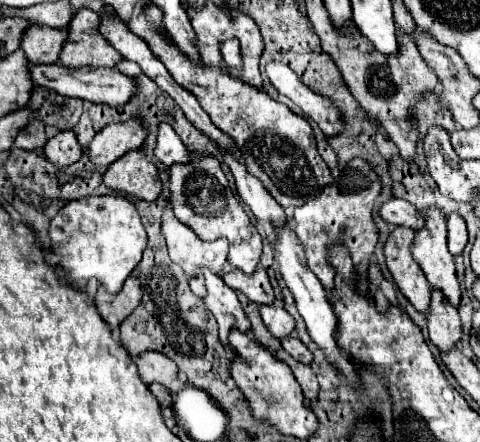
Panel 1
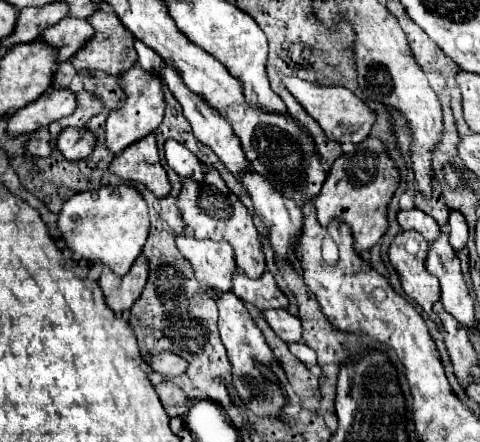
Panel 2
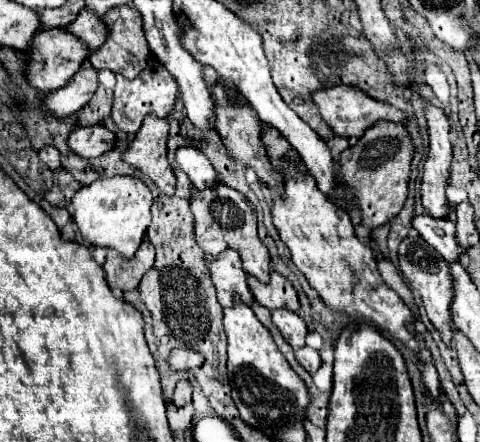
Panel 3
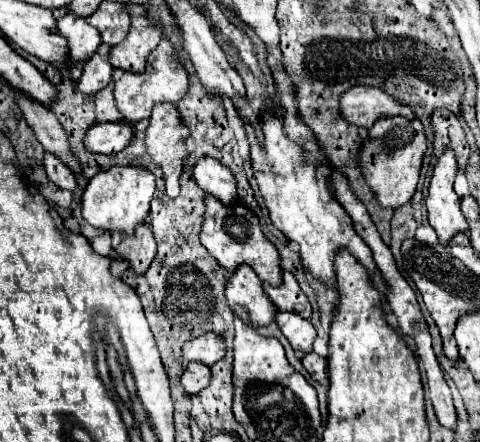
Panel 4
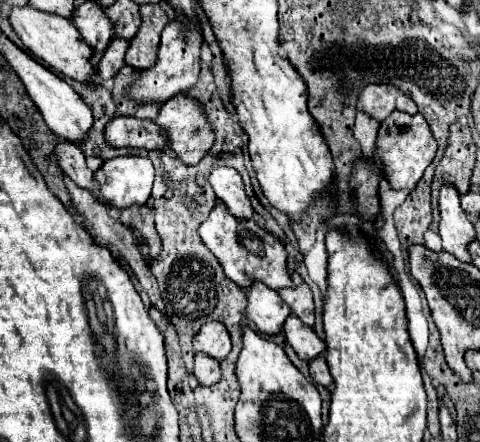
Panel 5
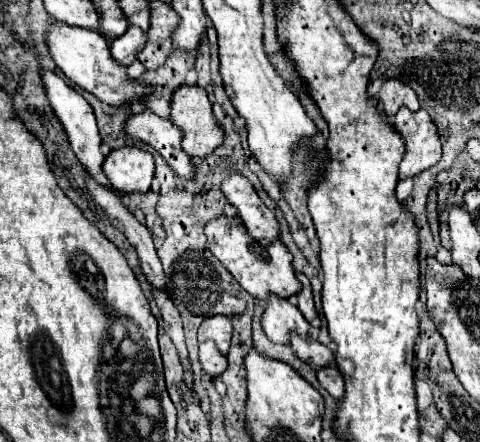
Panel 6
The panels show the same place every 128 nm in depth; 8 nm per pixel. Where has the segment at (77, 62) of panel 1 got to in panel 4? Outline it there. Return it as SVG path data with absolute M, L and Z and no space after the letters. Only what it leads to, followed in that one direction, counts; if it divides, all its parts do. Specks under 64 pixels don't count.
M126 4L132 16L130 34L124 42L116 44L110 52L110 62L114 68L122 68L128 72L144 72L146 60L150 52L162 40L160 32L148 24L148 16L144 16L144 6L140 4Z

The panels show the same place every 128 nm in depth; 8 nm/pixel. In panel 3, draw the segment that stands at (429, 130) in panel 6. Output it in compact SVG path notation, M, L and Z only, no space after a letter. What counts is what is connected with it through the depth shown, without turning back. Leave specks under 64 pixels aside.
M380 120L372 124L364 132L364 136L358 140L360 144L350 146L342 152L342 158L338 162L338 180L342 186L336 190L336 198L330 198L336 206L344 206L344 188L352 190L356 196L356 204L362 210L362 224L368 230L374 230L382 224L386 224L390 218L394 218L406 198L408 198L408 182L410 182L410 164L414 156L414 144L410 140L408 128L398 122Z

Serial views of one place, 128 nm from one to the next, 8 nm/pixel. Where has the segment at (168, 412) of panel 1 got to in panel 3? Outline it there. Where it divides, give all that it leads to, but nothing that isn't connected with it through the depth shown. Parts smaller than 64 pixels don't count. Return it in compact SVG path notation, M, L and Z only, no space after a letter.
M180 380L176 384L176 390L174 390L174 404L178 408L182 408L182 406L186 406L190 402L192 402L192 384L188 380Z

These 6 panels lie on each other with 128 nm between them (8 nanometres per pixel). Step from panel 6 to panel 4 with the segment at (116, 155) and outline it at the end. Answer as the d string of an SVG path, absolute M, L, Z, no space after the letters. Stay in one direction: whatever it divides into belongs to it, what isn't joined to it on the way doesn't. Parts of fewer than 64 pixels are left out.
M112 166L110 170L104 170L96 174L84 194L82 194L82 216L88 224L110 230L110 232L126 232L132 234L136 224L144 222L148 210L150 210L150 200L154 194L154 174L146 168L140 166Z

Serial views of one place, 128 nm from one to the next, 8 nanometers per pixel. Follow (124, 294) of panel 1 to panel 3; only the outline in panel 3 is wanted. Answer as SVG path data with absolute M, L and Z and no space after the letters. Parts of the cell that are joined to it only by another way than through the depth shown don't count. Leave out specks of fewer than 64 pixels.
M144 238L140 250L128 260L124 260L124 256L108 248L108 256L104 262L106 280L112 288L118 288L120 292L134 290L140 284L142 276L152 268L152 264L154 264L154 248L148 238Z

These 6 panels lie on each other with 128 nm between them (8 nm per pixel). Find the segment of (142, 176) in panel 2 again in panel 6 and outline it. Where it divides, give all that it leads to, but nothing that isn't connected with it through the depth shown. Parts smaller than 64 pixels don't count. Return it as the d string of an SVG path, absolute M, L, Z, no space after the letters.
M180 86L172 96L170 120L184 130L184 152L192 158L212 154L224 140L224 130L218 124L204 88Z

